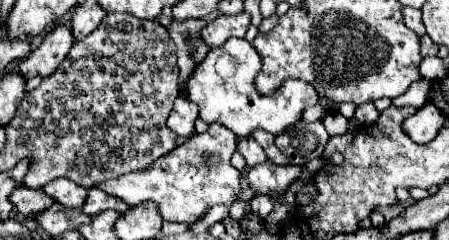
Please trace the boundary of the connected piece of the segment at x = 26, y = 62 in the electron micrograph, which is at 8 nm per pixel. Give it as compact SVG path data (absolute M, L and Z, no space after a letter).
M56 25L40 43L38 49L34 49L26 59L20 61L18 73L24 79L30 77L48 77L50 73L56 71L56 67L62 63L66 53L70 51L74 43L72 31L66 25Z

